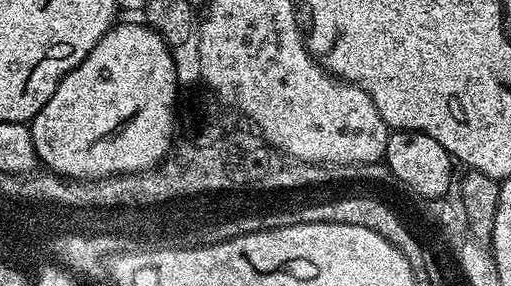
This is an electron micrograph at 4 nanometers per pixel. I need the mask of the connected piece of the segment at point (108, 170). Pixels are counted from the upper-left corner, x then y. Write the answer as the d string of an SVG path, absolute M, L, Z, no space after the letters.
M145 23L138 24L112 25L81 64L64 75L49 103L45 103L39 114L31 118L29 128L39 161L47 164L52 174L76 181L93 181L142 173L154 170L158 166L155 164L170 149L172 152L173 138L177 133L175 61L162 35Z

